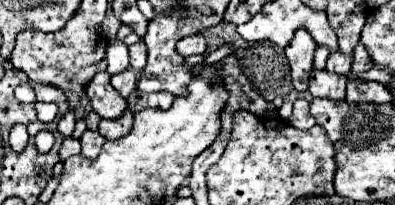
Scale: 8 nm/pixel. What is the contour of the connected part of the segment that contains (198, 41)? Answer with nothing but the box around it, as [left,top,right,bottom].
[177,33,207,57]

